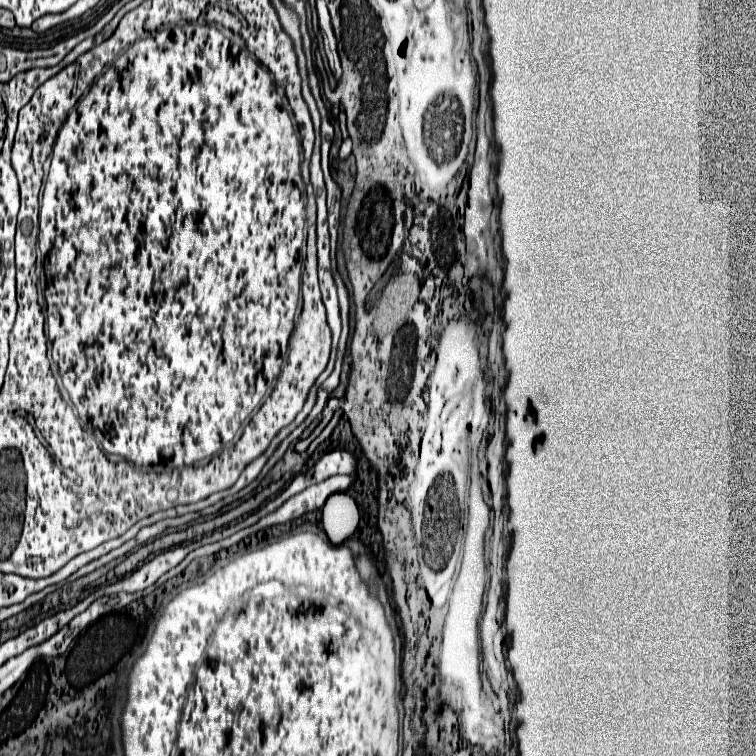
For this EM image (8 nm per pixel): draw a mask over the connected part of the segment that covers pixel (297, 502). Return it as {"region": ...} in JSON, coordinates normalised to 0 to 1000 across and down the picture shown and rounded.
{"region":[[[439,630],[439,632],[434,632],[434,635],[423,638],[423,640],[415,640],[415,643],[405,646],[402,651],[397,651],[397,653],[386,656],[384,661],[378,661],[365,677],[354,680],[341,693],[331,696],[328,709],[333,704],[339,704],[339,701],[349,701],[349,698],[362,696],[362,693],[376,693],[376,690],[397,685],[405,677],[426,672],[429,664],[434,661],[434,656],[447,653],[447,651],[460,651],[468,638],[471,638],[468,630]]]}

